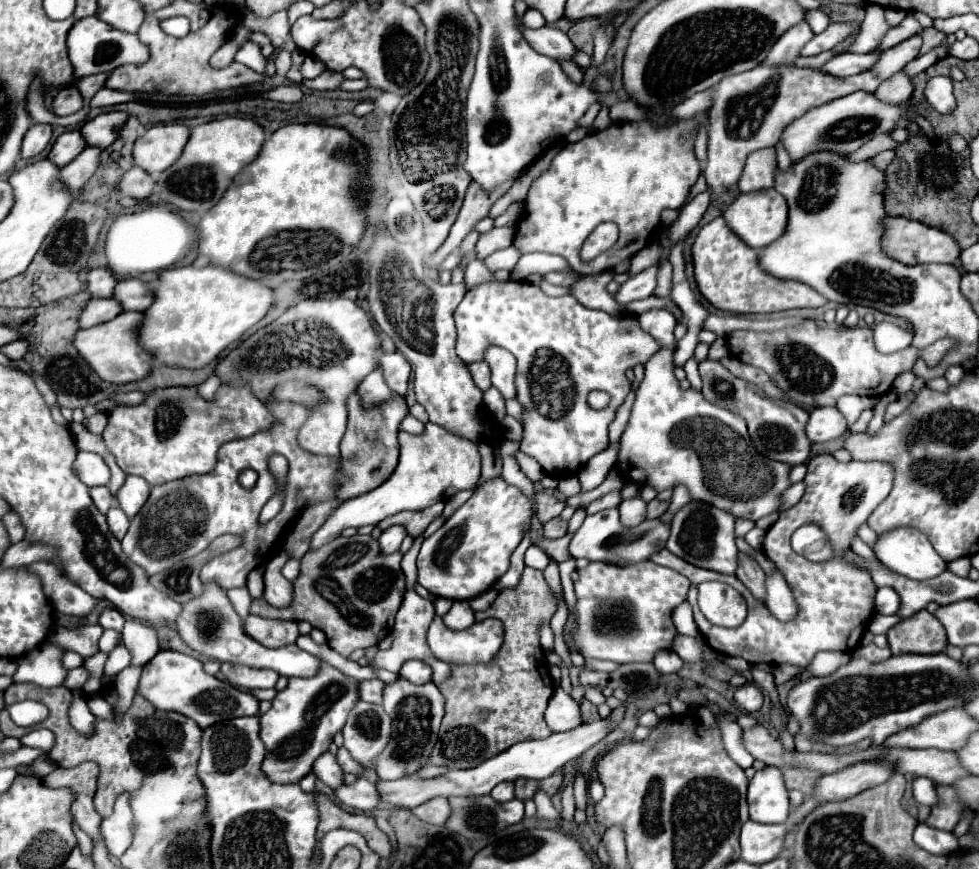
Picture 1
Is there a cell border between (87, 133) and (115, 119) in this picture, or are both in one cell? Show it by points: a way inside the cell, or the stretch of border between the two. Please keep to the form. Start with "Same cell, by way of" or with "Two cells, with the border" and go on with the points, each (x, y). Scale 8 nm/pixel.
Same cell, by way of (95, 127)

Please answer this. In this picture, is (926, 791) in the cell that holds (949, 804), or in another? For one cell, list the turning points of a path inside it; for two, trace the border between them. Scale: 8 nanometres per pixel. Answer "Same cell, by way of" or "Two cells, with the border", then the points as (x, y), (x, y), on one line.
Two cells, with the border (931, 807), (940, 804), (940, 796), (938, 796), (938, 791), (936, 788), (937, 785)

